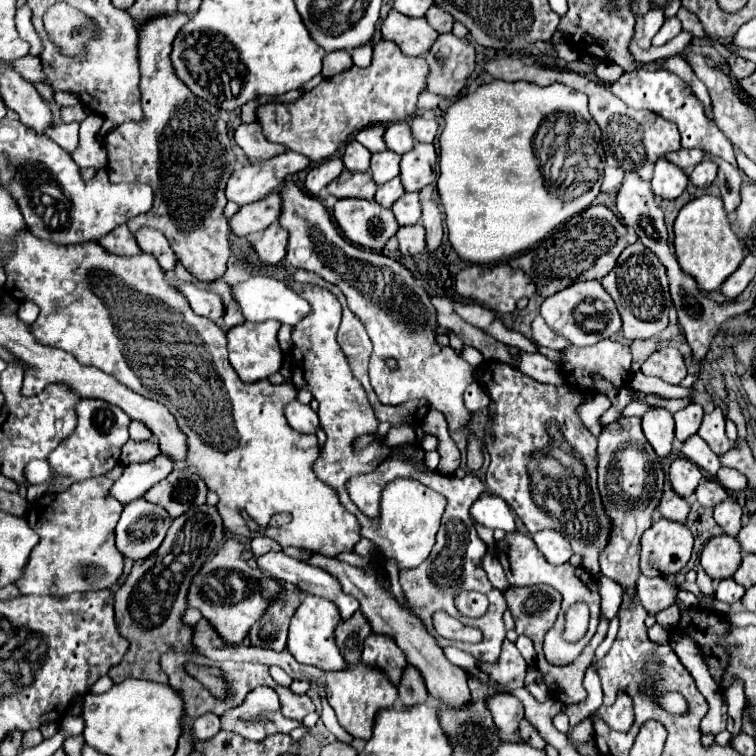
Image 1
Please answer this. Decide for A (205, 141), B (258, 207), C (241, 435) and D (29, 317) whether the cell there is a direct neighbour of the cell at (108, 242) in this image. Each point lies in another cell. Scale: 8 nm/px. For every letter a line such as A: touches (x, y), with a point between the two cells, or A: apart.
A: touches (129, 228)
B: apart
C: touches (116, 253)
D: apart

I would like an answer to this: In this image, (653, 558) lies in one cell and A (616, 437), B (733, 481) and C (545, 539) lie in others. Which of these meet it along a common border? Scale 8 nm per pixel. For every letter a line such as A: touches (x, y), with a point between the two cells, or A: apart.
A: touches (640, 547)
B: apart
C: apart

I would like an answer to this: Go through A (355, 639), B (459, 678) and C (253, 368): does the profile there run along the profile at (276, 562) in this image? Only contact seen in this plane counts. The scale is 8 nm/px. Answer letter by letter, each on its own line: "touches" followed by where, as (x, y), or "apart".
A: touches (351, 615)
B: touches (338, 582)
C: apart

